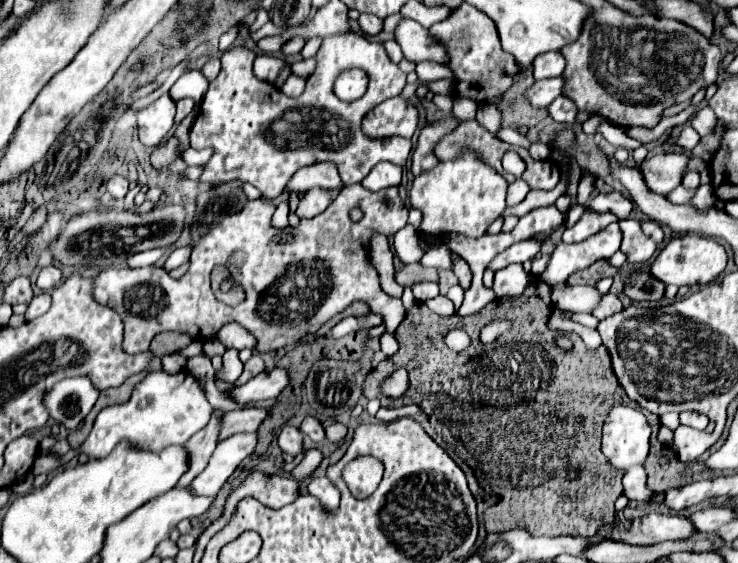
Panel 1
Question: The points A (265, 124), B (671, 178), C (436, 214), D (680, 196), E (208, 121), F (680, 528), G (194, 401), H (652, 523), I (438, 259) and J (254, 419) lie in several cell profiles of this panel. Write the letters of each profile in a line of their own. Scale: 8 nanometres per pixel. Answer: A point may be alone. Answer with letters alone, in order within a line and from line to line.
A E
B
C
D
F H
G
I
J

